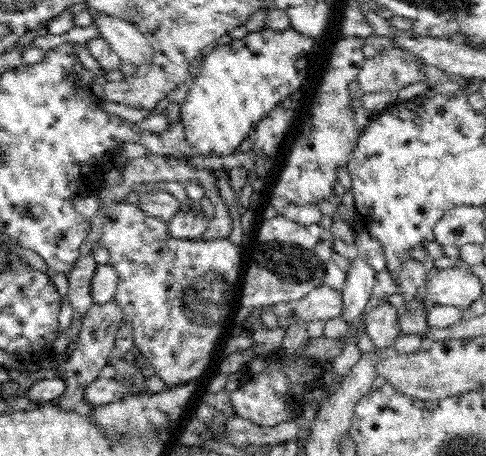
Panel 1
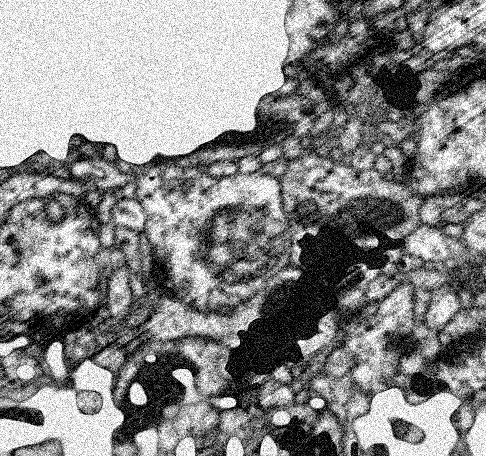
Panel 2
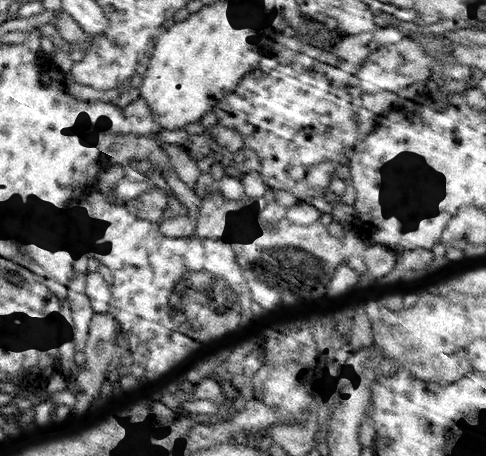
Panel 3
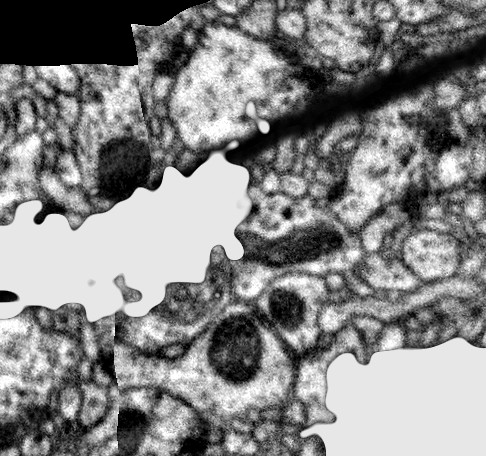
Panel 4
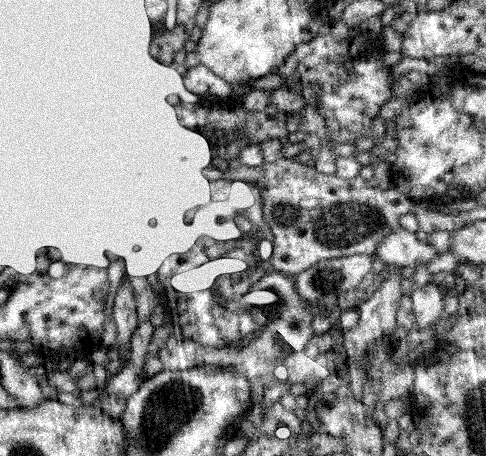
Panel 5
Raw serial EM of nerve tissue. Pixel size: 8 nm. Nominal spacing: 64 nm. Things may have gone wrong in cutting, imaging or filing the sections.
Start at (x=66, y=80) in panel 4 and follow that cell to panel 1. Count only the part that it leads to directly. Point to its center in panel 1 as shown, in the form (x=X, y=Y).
(x=126, y=40)

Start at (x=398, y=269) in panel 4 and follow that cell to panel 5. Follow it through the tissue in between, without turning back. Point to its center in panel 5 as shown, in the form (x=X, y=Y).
(x=400, y=248)

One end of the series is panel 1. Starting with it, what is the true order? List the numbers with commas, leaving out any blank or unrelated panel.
1, 3, 5, 2, 4

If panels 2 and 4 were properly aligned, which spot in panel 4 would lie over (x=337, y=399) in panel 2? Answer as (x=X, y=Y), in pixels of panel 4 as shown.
(x=301, y=444)

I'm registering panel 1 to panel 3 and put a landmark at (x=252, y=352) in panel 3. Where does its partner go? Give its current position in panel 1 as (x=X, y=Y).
(x=232, y=376)

